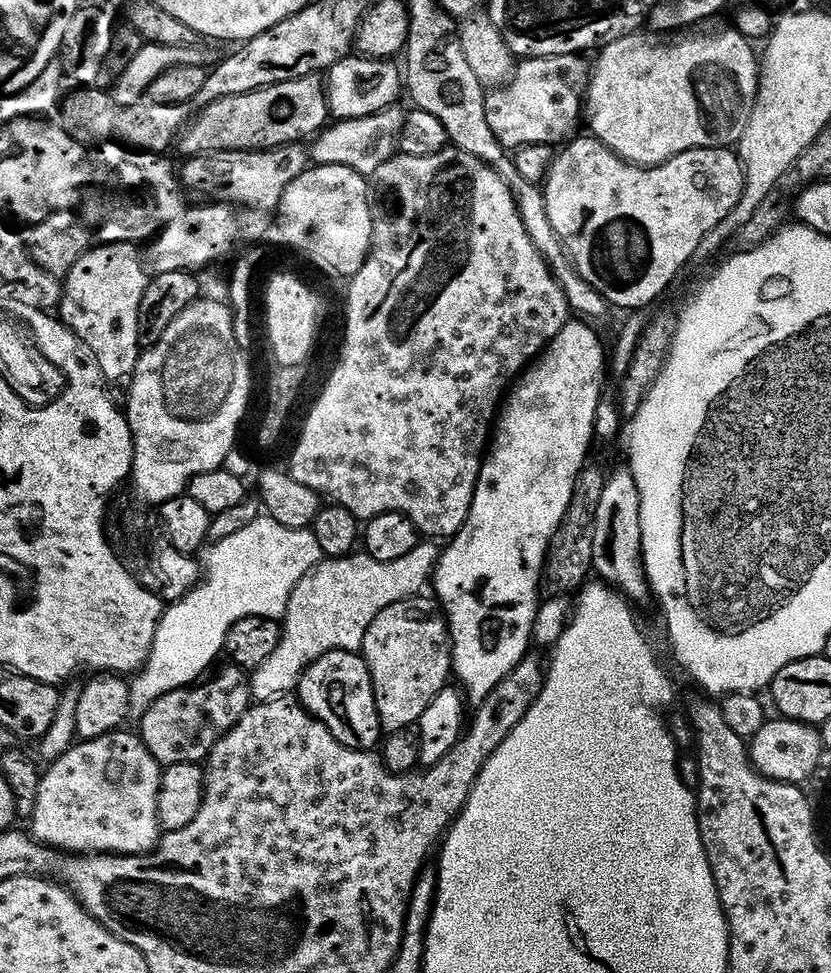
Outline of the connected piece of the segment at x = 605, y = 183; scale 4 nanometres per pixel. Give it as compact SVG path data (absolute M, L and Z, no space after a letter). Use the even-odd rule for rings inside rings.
M591 134L577 135L575 138L569 139L553 155L552 164L548 167L548 173L545 174L542 181L542 191L545 200L546 217L549 218L550 226L557 232L557 236L569 258L572 260L576 272L589 283L594 290L601 293L609 305L617 304L620 308L628 308L626 310L644 310L651 300L656 300L668 288L668 283L675 278L680 272L680 267L691 261L694 250L698 247L698 242L702 241L714 226L721 222L722 218L726 218L731 211L734 210L735 204L739 200L739 196L743 192L744 186L744 170L740 164L737 153L731 147L727 148L688 148L682 154L674 154L674 158L670 158L661 164L645 166L642 164L629 164L616 152L612 152L609 148L596 139Z

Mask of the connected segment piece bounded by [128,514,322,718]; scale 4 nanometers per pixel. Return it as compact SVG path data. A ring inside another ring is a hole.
M267 514L256 516L254 522L250 522L250 526L242 526L242 530L229 534L227 538L211 541L207 545L207 552L208 557L202 560L202 579L181 600L171 601L161 611L148 657L145 658L144 665L131 677L128 689L130 713L133 717L139 718L150 706L150 702L154 702L154 698L170 690L187 688L197 683L213 667L212 659L218 654L221 655L226 634L230 626L238 622L238 618L283 617L290 594L302 578L302 574L306 574L322 559L318 538L314 538L311 527L282 526L282 522Z

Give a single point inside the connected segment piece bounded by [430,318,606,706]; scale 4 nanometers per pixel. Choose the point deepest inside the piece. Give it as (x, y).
(487, 579)

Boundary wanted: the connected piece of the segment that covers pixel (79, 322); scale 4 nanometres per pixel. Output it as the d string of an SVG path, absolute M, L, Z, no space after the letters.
M100 242L97 245L97 248L96 245L89 247L87 252L81 254L78 262L74 262L62 278L58 318L95 354L105 385L110 386L113 393L124 394L132 384L132 375L142 351L138 338L138 306L142 302L142 294L146 294L150 272L141 249L139 252L135 243Z

